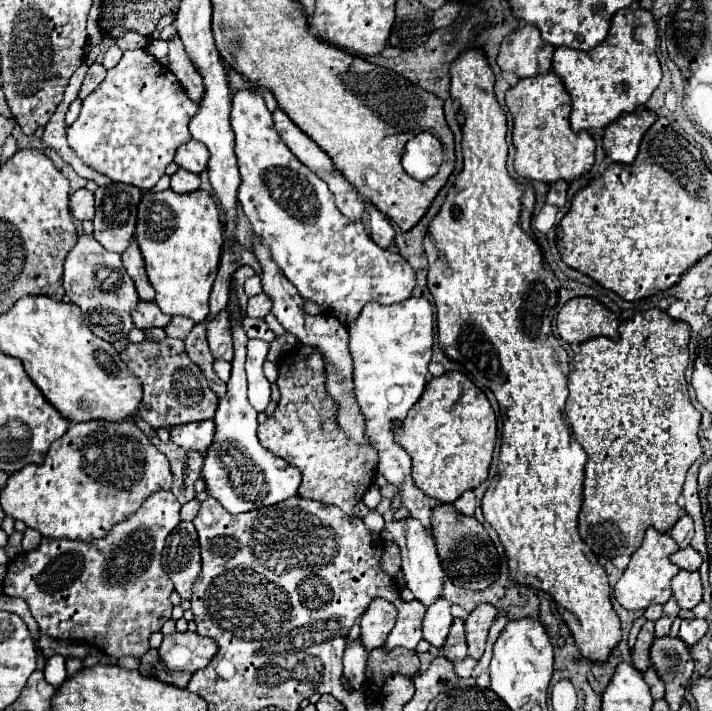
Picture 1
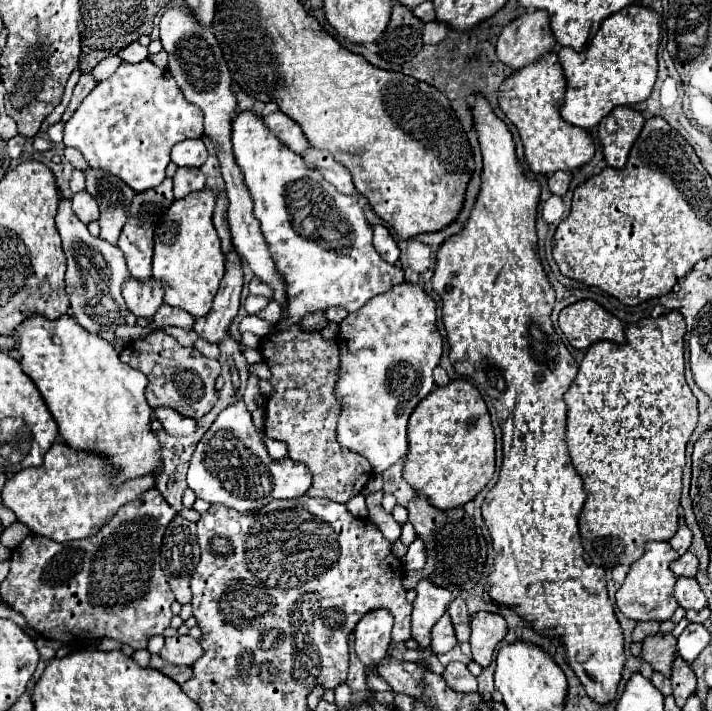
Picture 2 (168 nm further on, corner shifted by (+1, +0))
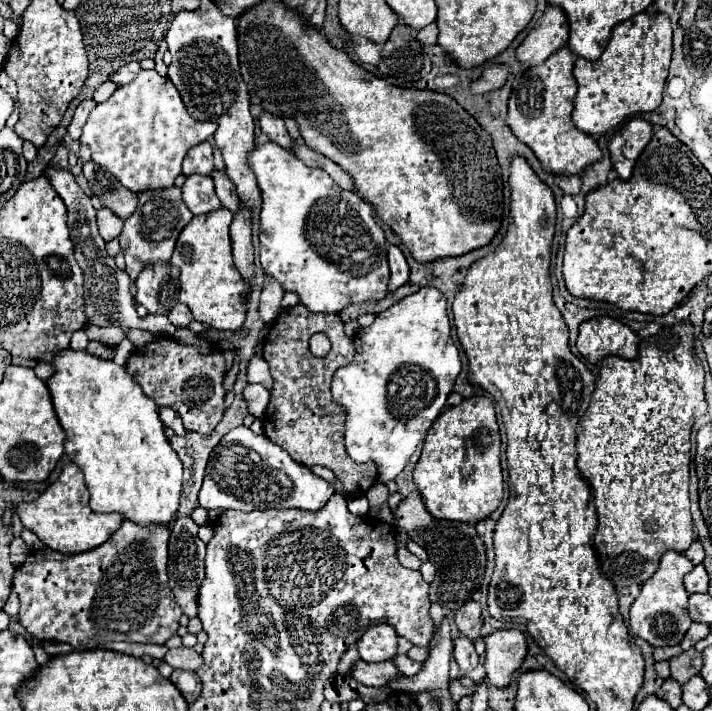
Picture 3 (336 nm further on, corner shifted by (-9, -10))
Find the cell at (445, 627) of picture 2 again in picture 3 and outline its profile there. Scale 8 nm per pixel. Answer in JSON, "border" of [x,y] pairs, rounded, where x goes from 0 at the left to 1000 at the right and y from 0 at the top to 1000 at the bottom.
{"border":[[[645,897],[642,906],[639,906],[639,928],[645,934],[647,942],[653,945],[662,945],[664,940],[670,940],[673,934],[673,923],[667,917],[667,909],[659,897]]]}

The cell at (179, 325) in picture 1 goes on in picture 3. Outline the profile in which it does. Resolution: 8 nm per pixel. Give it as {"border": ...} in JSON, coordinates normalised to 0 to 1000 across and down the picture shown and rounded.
{"border":[[[246,428],[246,433],[240,433],[240,439],[235,444],[243,453],[243,459],[263,459],[271,450],[263,428]]]}

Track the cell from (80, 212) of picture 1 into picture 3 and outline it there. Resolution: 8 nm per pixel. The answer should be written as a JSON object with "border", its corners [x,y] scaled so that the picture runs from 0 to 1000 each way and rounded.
{"border":[[[145,293],[136,298],[136,318],[139,318],[139,329],[145,338],[159,338],[170,329],[173,323],[173,312],[153,295],[153,293]]]}

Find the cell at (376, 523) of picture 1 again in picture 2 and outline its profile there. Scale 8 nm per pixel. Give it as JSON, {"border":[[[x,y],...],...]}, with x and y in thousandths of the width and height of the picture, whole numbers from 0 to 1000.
{"border":[[[501,695],[501,698],[496,698],[490,706],[487,706],[487,714],[490,714],[490,720],[499,726],[499,729],[515,729],[518,726],[518,720],[515,720],[515,712],[513,712],[513,698],[510,695]]]}

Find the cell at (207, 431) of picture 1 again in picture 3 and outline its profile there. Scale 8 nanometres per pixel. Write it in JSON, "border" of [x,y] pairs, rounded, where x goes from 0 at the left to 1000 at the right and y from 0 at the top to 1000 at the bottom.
{"border":[[[235,571],[223,574],[223,585],[226,585],[226,594],[229,594],[235,602],[243,602],[243,605],[246,605],[246,610],[251,610],[251,613],[263,610],[260,602],[257,602],[257,596],[254,596],[251,582],[249,582],[243,574],[235,574]]]}

